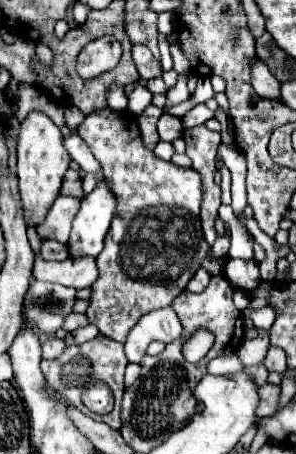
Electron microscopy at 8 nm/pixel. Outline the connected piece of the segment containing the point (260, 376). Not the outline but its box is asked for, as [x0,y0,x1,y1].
[243,362,269,386]

